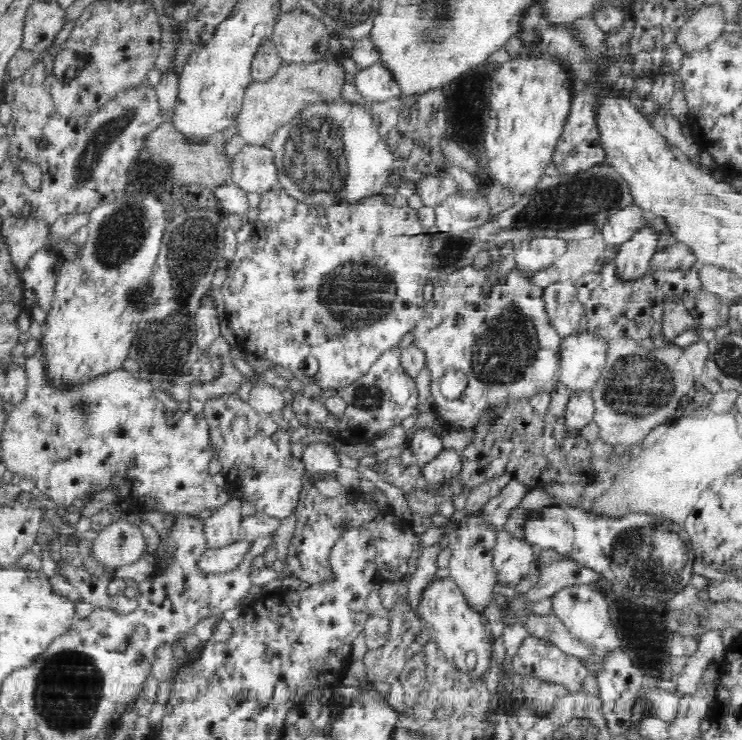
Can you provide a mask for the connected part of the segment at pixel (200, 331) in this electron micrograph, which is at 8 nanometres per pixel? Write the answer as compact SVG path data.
M204 295L200 299L200 308L196 312L195 321L199 352L204 352L217 336L226 333L218 319L218 310L212 295Z

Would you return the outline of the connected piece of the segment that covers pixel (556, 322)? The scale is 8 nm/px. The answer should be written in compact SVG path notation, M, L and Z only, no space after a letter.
M570 282L549 284L541 297L548 322L561 339L587 330L588 317L576 296L576 288Z

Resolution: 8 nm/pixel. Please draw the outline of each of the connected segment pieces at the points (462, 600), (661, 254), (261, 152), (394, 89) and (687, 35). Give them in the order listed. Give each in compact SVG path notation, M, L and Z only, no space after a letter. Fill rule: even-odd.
M451 576L432 580L432 584L424 590L420 621L456 670L463 672L472 680L488 678L494 652L490 624L482 613L469 604L466 595Z
M668 241L652 256L651 264L664 270L696 269L699 265L692 249L680 241Z
M248 145L232 157L232 181L242 190L249 192L270 192L280 188L278 167L274 151L268 145Z
M379 61L368 69L357 72L352 92L357 94L358 101L369 105L371 102L399 97L402 95L402 87L394 79L393 73Z
M702 4L681 28L678 44L687 54L705 48L722 37L726 25L722 4Z

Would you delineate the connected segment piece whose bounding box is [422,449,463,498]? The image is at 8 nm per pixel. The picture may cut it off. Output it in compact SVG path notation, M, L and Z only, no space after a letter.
M445 449L422 470L422 476L428 483L428 491L440 498L443 485L452 485L459 478L462 469L462 456L457 451Z

